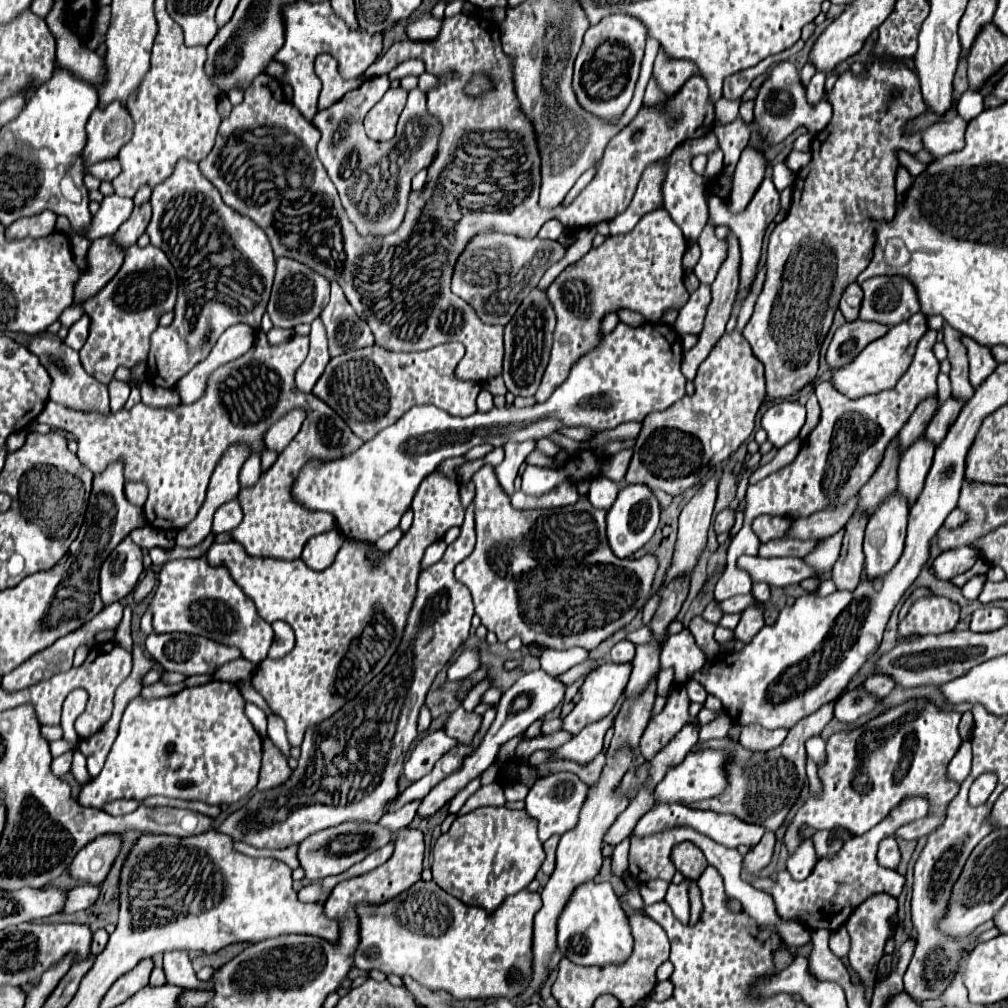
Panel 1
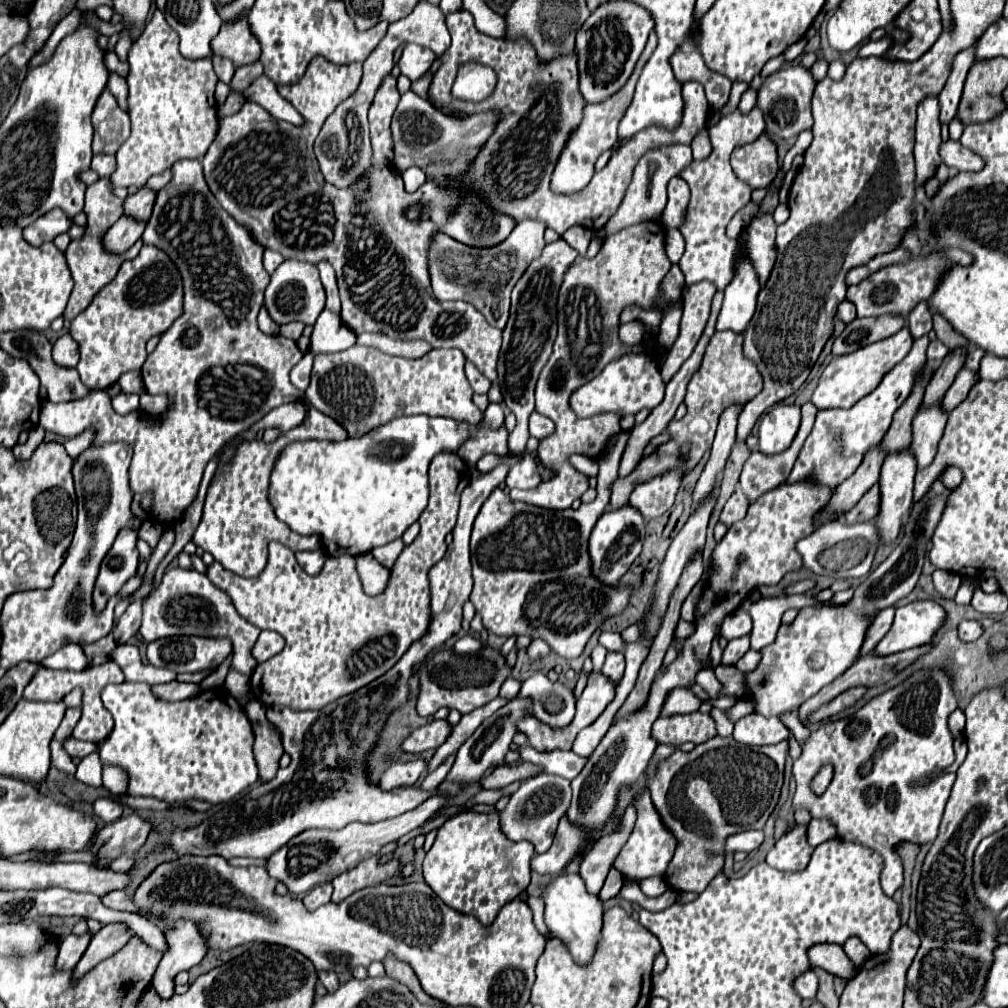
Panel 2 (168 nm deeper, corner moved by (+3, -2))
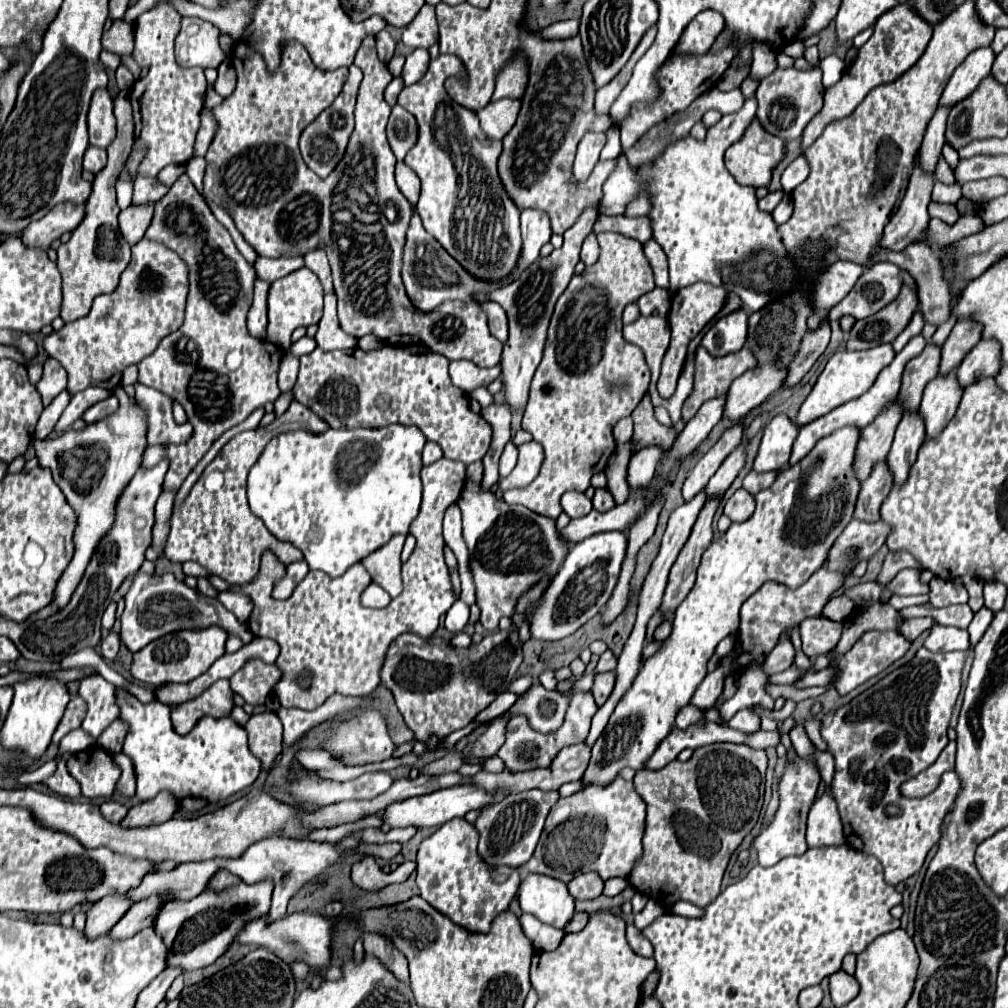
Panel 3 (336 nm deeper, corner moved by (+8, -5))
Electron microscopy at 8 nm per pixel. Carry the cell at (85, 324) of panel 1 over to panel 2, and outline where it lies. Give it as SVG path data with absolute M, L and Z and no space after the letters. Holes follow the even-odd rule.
M63 334L55 344L53 344L53 362L57 366L63 368L75 368L77 360L79 360L79 352L77 352L77 344L71 340L69 334Z

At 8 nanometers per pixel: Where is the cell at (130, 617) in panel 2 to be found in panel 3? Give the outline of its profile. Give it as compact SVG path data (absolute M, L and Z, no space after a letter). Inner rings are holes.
M110 631L102 643L100 643L100 651L102 651L102 657L106 659L114 659L118 655L118 649L120 649L120 635L116 631Z

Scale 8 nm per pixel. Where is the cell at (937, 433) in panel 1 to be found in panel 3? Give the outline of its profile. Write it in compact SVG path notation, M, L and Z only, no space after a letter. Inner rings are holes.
M980 341L956 369L956 379L960 387L968 387L970 383L982 377L994 377L998 369L1000 369L998 341Z

